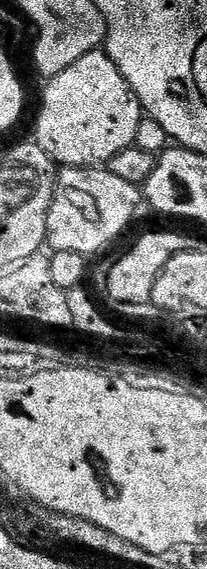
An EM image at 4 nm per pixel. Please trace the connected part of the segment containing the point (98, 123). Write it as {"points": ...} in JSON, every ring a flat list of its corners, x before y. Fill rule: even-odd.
{"points":[[97,50,82,54,74,66,66,66,62,74,51,77,44,88,44,97,40,100,40,113,36,116,36,136,34,142,52,159,52,163,64,168,95,168,107,165,114,154,133,147,136,143,138,126,142,119,142,109,138,98,130,90,126,78,114,66,107,51]]}

